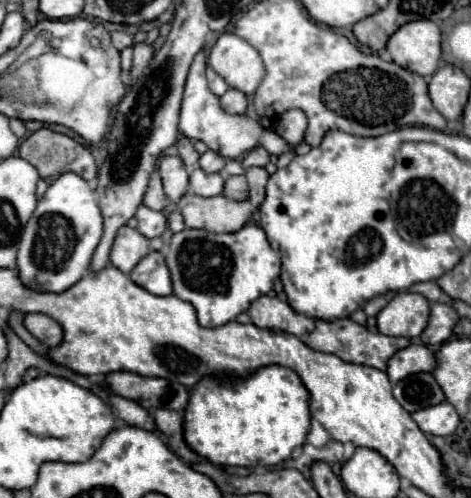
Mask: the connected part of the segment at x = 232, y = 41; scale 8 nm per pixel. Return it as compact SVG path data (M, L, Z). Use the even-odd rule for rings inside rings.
M234 33L218 37L210 51L208 65L228 83L228 87L246 95L254 95L264 79L264 65L258 51Z

